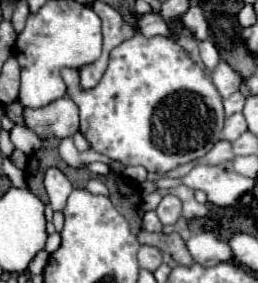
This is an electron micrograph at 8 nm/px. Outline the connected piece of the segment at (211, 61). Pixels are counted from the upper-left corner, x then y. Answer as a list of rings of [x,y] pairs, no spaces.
[[[187,30],[187,34],[197,42],[199,52],[201,52],[201,60],[205,62],[205,66],[213,70],[213,68],[217,66],[217,62],[219,62],[219,52],[217,52],[213,40],[211,40],[211,38],[207,38],[207,40],[199,40],[199,38],[195,38],[195,34],[189,32],[189,30]]]

